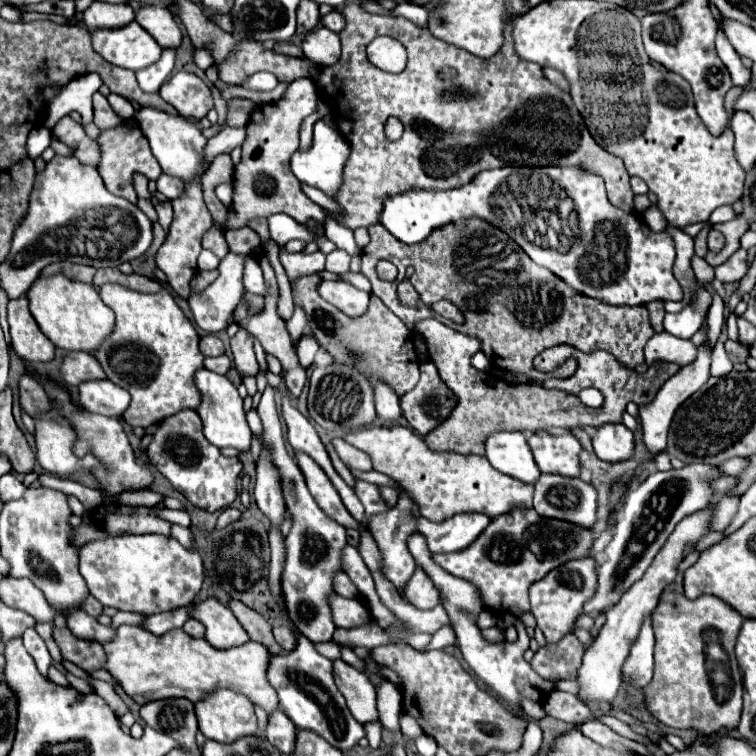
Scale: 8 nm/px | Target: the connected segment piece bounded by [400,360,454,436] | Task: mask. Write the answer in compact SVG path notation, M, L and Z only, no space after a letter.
M432 360L420 362L420 382L400 398L402 416L410 422L410 426L426 436L432 428L436 428L442 420L446 420L452 412L452 406L446 406L446 398L454 392L444 384Z

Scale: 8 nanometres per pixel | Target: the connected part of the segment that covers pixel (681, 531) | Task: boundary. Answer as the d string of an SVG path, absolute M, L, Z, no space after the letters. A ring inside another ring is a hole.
M712 506L704 508L702 512L694 512L692 516L686 516L676 530L672 532L672 536L666 540L664 548L658 552L658 556L654 558L654 562L650 564L650 568L646 570L644 578L638 580L622 598L620 602L608 610L606 614L606 624L600 630L600 636L596 638L596 642L586 650L584 658L582 658L582 666L578 670L578 682L580 682L580 694L578 698L588 700L588 702L600 702L600 700L608 700L614 702L614 698L618 696L618 690L622 686L622 664L628 656L630 644L634 642L642 620L646 616L650 616L658 604L658 598L662 594L662 590L674 582L676 578L676 566L682 562L682 554L684 548L690 544L694 546L704 534L708 534L708 520L712 514Z

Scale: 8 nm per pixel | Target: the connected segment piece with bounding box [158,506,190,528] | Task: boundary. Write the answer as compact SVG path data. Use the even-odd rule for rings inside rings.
M158 506L158 514L164 518L164 520L168 520L168 522L172 522L172 524L180 524L180 526L190 526L190 522L188 522L188 512L184 512L184 510L168 510L168 508L162 508L162 506Z

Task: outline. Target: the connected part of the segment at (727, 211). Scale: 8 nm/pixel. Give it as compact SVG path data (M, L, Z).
M720 206L713 211L713 213L709 218L709 221L712 224L716 224L726 222L739 217L740 215L735 215L732 206Z

